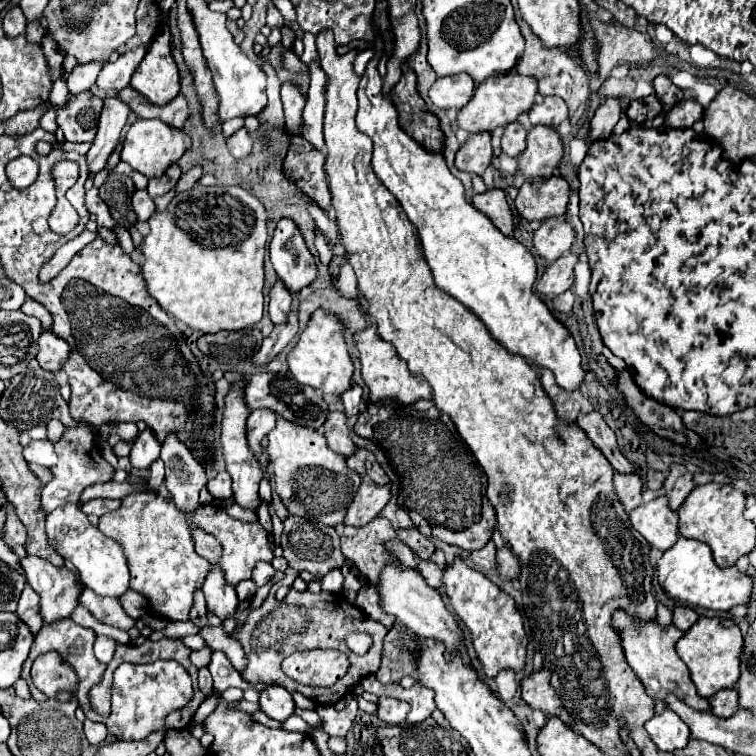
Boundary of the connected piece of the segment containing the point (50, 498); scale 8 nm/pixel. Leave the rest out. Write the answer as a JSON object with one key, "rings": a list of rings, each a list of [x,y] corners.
{"rings":[[[79,423],[77,427],[65,427],[63,437],[55,443],[55,451],[59,455],[59,463],[51,469],[53,479],[43,487],[41,501],[43,509],[51,513],[53,509],[65,505],[65,503],[79,503],[79,495],[85,487],[101,483],[101,481],[111,481],[115,469],[101,457],[97,445],[95,445],[95,433],[93,427],[87,423]]]}

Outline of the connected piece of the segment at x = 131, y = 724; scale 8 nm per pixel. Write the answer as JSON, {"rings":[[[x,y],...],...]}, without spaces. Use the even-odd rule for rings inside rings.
{"rings":[[[155,661],[147,665],[122,663],[113,673],[111,713],[103,723],[121,741],[143,741],[153,731],[165,727],[171,711],[185,707],[193,699],[189,673],[177,661]]]}

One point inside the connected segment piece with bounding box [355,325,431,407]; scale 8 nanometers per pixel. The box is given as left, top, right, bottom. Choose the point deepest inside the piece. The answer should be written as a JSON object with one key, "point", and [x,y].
{"point":[387,376]}

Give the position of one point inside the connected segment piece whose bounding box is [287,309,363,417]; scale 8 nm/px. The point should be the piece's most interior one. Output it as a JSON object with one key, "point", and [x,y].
{"point":[321,359]}

